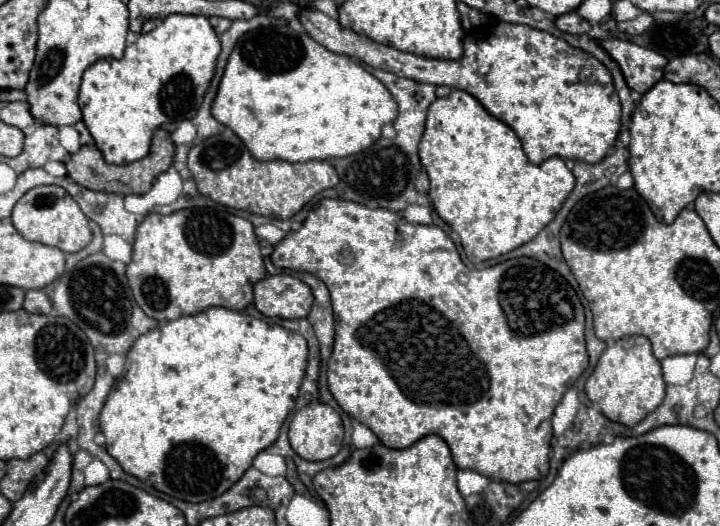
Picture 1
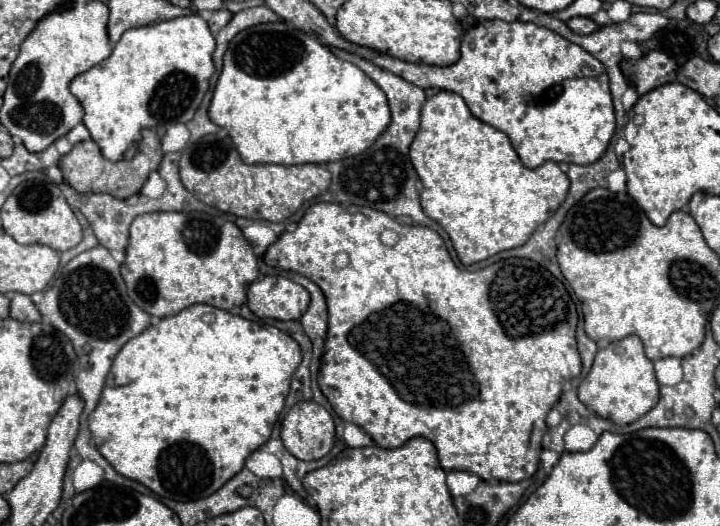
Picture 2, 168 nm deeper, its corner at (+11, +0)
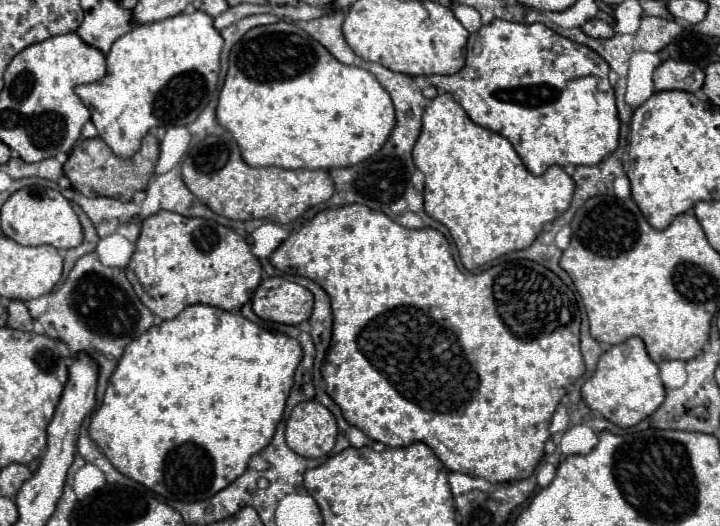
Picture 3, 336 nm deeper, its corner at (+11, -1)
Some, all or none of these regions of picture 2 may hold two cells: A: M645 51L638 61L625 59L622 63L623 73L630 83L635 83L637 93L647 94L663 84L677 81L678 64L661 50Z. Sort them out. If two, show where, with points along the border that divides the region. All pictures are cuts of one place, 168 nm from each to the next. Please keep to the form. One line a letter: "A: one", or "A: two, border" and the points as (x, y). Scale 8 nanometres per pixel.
A: one

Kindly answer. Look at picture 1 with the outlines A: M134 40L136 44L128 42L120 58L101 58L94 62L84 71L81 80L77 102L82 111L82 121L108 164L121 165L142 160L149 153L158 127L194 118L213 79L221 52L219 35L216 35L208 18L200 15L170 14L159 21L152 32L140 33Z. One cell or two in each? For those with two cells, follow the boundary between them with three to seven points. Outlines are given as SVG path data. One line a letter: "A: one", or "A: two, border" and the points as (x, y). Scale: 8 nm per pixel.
A: one

